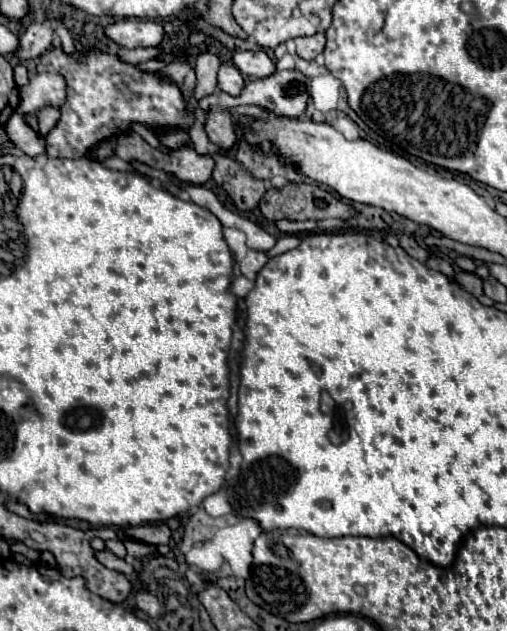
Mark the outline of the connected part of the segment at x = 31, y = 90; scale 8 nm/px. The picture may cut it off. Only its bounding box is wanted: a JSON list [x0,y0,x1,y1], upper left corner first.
[20,60,66,114]

